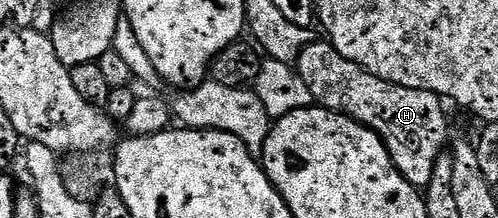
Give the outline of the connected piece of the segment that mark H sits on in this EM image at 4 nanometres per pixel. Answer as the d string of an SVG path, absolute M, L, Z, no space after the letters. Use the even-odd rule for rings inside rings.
M306 45L299 55L303 60L302 73L307 73L307 81L315 85L313 97L319 93L315 101L320 106L334 109L336 113L345 113L372 129L387 145L399 174L419 187L426 186L440 160L439 152L449 141L449 137L439 137L439 133L435 133L435 129L439 129L439 121L435 121L435 101L427 97L429 91L382 81L349 59L339 61L341 54L335 57L338 51L331 53L331 50L333 46L329 49L310 49Z

